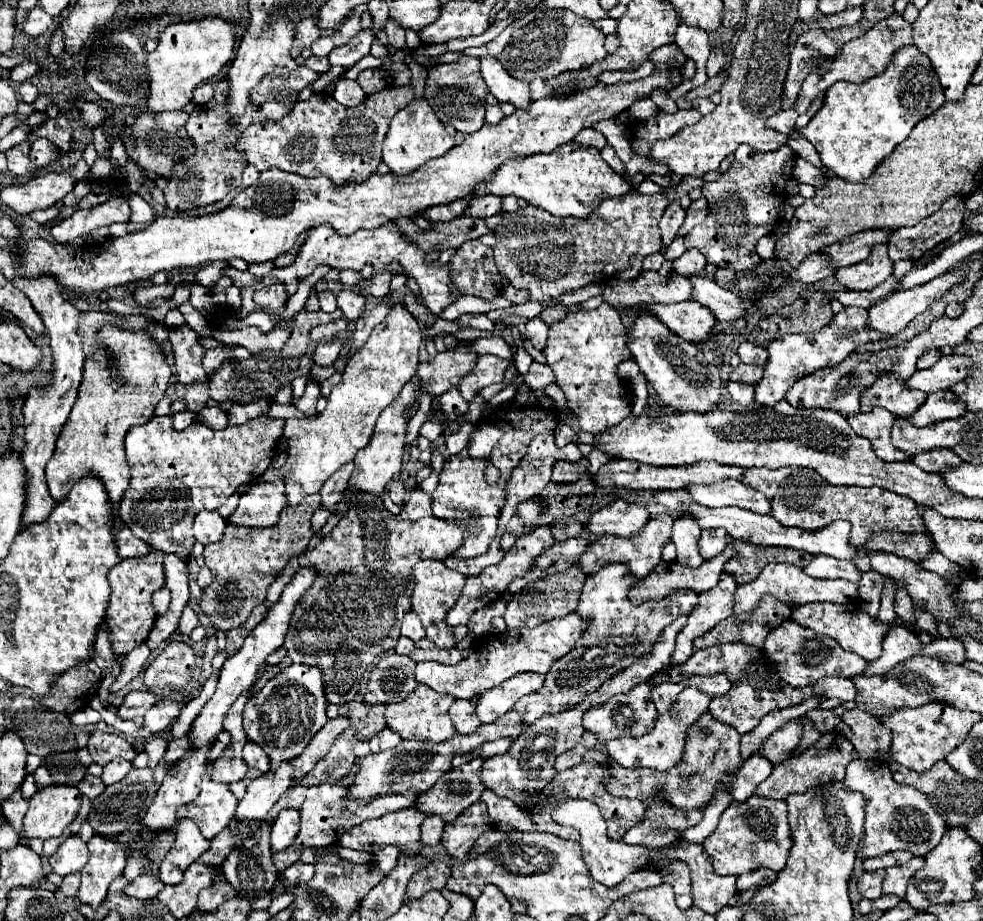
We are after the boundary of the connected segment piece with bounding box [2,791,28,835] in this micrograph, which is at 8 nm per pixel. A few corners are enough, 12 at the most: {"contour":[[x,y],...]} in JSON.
{"contour":[[20,791],[2,805],[4,819],[22,835],[28,801]]}

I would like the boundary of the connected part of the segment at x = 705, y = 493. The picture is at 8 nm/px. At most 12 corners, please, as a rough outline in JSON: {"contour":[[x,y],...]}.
{"contour":[[740,483],[690,485],[704,507],[770,515],[764,493]]}

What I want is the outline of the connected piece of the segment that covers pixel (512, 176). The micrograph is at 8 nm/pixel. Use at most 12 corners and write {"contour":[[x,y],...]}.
{"contour":[[596,147],[506,161],[474,195],[588,219],[632,185]]}

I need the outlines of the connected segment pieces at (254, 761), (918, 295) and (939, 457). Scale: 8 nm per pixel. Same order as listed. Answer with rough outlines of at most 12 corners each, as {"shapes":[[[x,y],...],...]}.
{"shapes":[[[248,741],[244,761],[262,773],[270,769],[268,755]],[[954,269],[924,285],[892,293],[868,309],[868,329],[896,335],[924,313],[948,285]],[[932,449],[912,459],[928,473],[944,473],[962,461],[950,449]]]}

